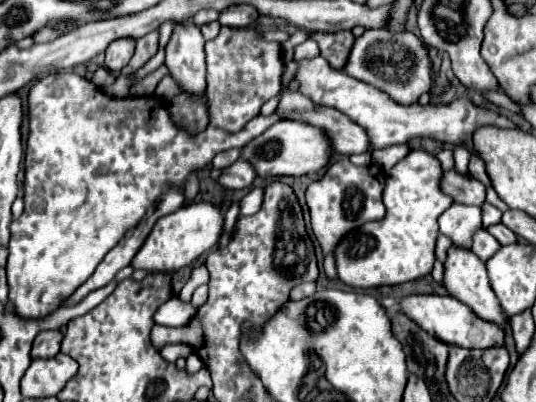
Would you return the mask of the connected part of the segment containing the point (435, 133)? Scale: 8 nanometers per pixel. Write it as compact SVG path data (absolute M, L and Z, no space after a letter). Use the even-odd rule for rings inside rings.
M324 57L306 59L306 61L300 61L298 65L300 65L300 69L298 69L296 79L300 81L300 93L310 97L314 103L334 107L334 109L346 113L350 119L358 121L358 125L362 125L368 131L372 149L408 143L410 139L416 139L416 137L430 137L430 139L436 139L440 143L452 143L452 145L464 143L464 147L468 147L470 153L478 155L478 151L472 145L472 135L476 129L486 127L486 125L496 125L502 129L504 127L506 129L516 127L504 115L490 111L486 107L478 107L468 97L460 97L448 105L442 105L442 103L436 103L436 105L434 103L400 105L400 103L394 103L394 99L390 99L386 93L378 91L376 87L362 83L362 81L346 75L344 71L332 69L324 61Z

